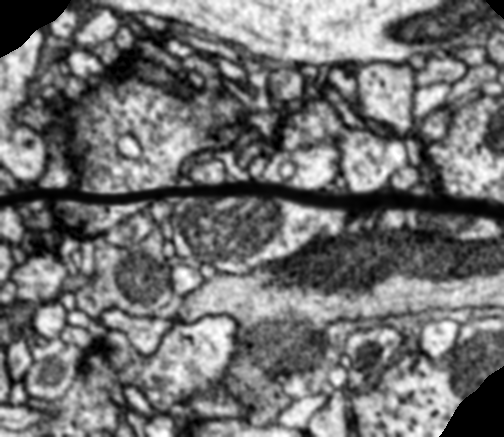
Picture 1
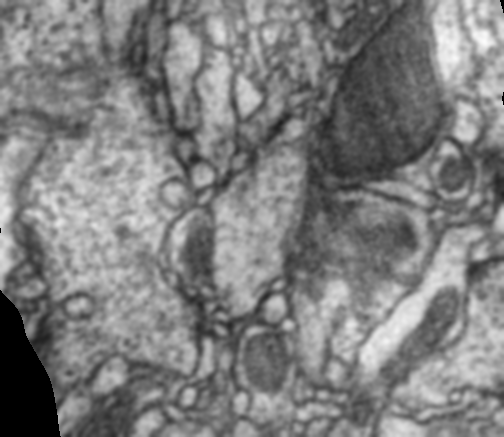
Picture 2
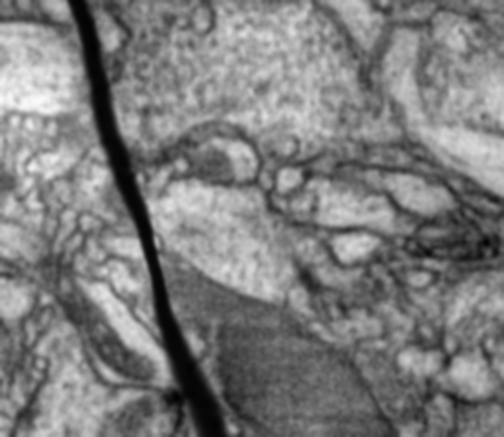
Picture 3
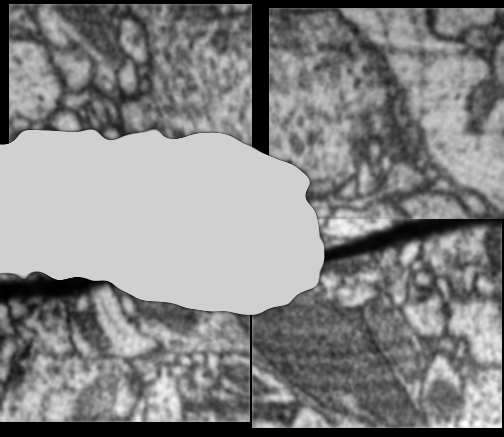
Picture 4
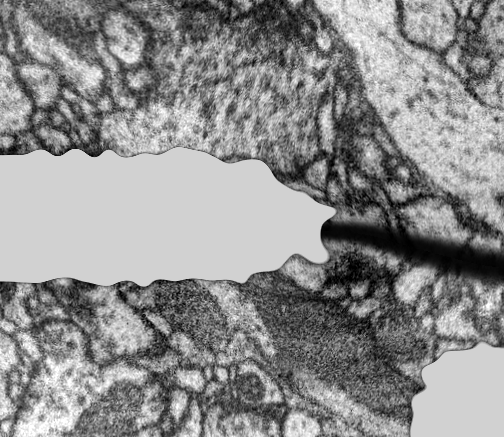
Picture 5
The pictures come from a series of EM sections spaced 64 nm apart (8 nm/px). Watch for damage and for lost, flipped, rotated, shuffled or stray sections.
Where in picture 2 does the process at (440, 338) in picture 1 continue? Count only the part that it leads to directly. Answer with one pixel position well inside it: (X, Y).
(469, 123)

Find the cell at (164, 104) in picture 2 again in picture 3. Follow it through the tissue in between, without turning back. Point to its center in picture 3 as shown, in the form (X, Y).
(352, 152)

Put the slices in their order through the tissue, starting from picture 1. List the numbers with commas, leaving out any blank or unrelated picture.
1, 5, 4, 3, 2

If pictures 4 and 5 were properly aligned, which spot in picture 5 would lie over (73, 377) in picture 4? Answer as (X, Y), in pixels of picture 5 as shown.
(88, 391)

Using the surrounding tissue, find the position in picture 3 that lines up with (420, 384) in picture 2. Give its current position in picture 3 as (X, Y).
(62, 331)

